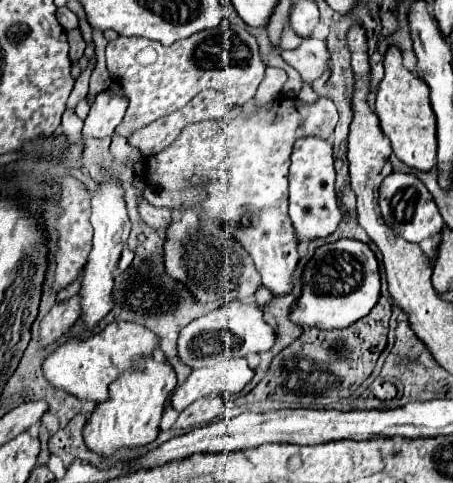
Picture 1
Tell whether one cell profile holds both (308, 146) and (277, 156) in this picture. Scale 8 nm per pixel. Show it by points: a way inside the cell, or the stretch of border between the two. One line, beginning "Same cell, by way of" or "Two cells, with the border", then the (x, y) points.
Two cells, with the border (288, 210), (287, 176), (291, 165), (290, 160), (294, 143), (300, 137), (305, 136), (316, 136), (324, 139), (332, 137)

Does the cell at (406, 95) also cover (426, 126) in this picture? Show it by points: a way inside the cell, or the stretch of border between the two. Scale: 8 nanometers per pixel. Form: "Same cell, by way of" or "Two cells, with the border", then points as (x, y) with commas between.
Same cell, by way of (398, 113), (411, 119)

